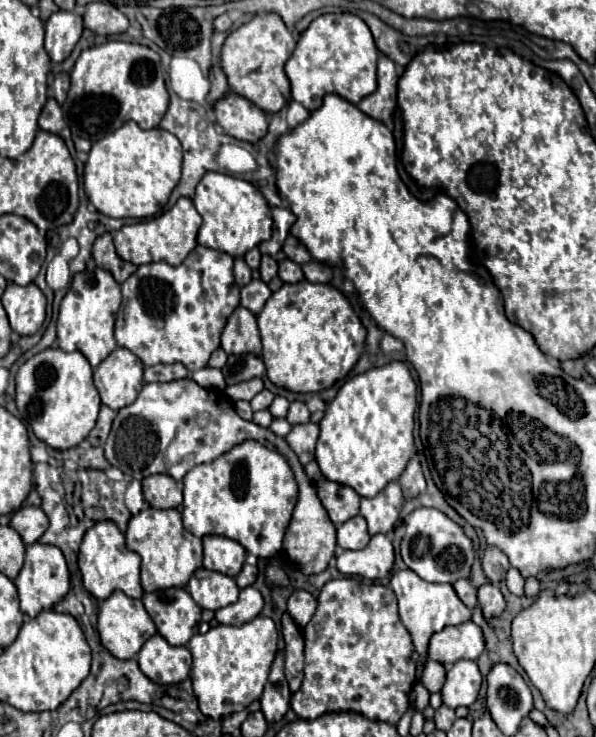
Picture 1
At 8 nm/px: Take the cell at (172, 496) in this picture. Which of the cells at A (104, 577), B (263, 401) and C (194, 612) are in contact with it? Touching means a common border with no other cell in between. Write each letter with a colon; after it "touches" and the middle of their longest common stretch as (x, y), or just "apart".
A: apart
B: apart
C: apart

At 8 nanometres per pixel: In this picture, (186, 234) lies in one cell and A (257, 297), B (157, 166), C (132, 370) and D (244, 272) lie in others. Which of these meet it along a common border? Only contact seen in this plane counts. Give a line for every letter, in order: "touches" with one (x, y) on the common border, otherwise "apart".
A: apart
B: touches (149, 217)
C: apart
D: apart

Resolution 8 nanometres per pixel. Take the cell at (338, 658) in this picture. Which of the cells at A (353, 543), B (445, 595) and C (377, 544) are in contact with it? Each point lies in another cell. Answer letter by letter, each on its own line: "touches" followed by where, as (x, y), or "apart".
A: apart
B: touches (400, 617)
C: touches (361, 579)

